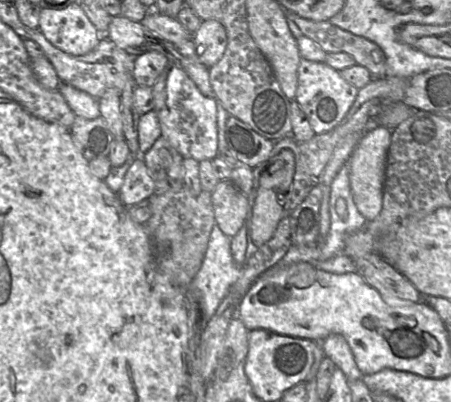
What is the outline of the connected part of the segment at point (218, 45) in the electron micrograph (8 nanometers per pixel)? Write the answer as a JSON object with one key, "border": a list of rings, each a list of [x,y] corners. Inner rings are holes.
{"border":[[[214,19],[203,20],[192,35],[199,62],[210,68],[223,56],[227,47],[224,26]]]}

